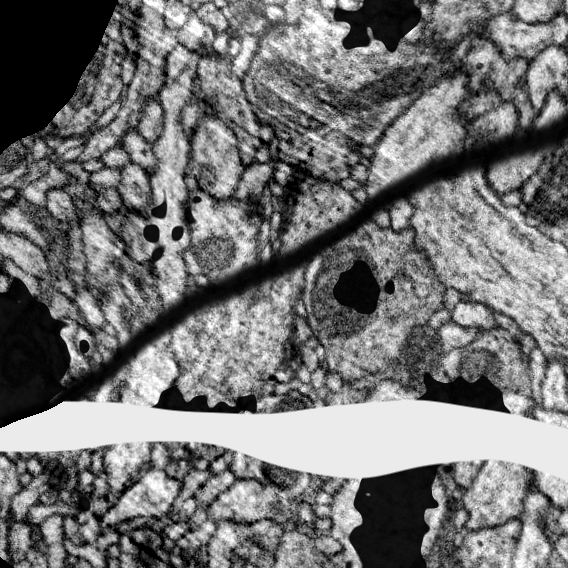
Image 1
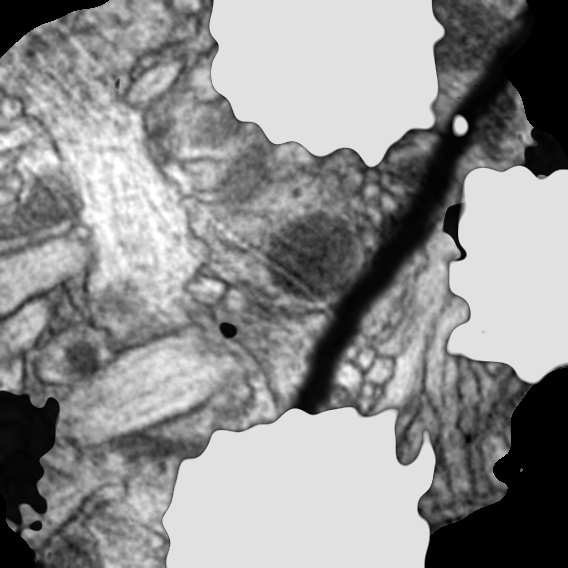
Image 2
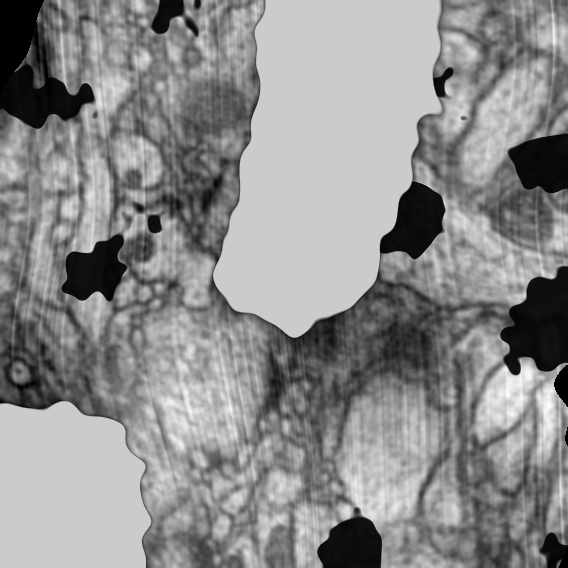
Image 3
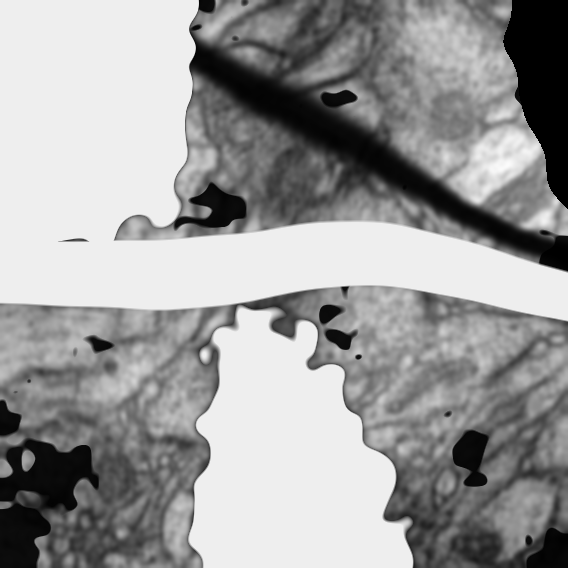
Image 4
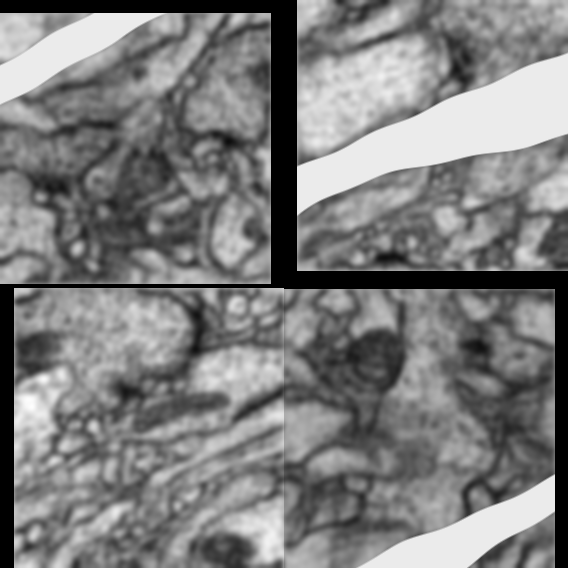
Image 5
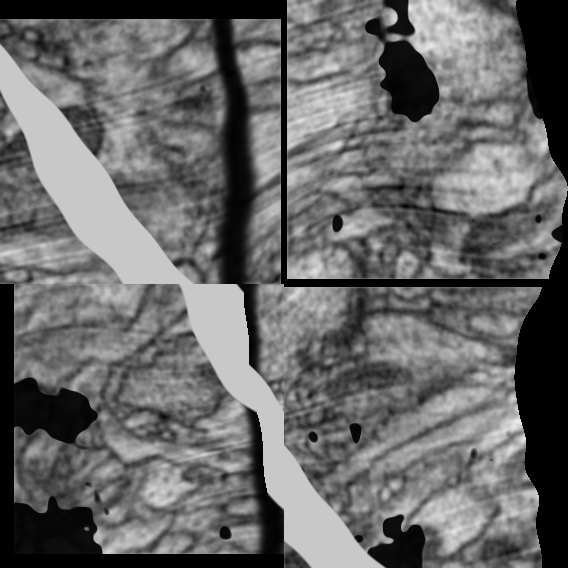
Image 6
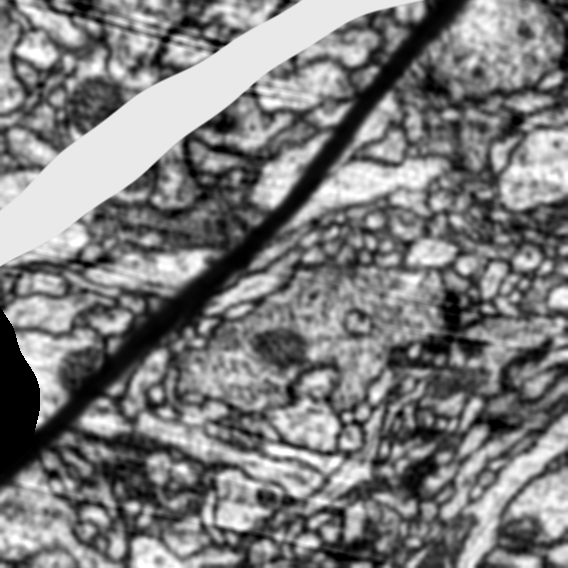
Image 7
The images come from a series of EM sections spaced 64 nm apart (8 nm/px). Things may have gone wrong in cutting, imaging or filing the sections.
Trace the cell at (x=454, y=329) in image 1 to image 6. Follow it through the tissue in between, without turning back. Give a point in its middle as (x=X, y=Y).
(x=189, y=138)

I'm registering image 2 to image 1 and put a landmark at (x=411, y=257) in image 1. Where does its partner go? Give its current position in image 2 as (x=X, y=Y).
(x=211, y=255)

